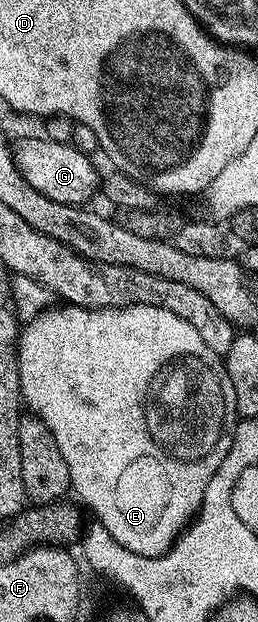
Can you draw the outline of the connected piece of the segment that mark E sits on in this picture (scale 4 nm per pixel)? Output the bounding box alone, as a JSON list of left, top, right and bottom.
[16,304,240,557]

